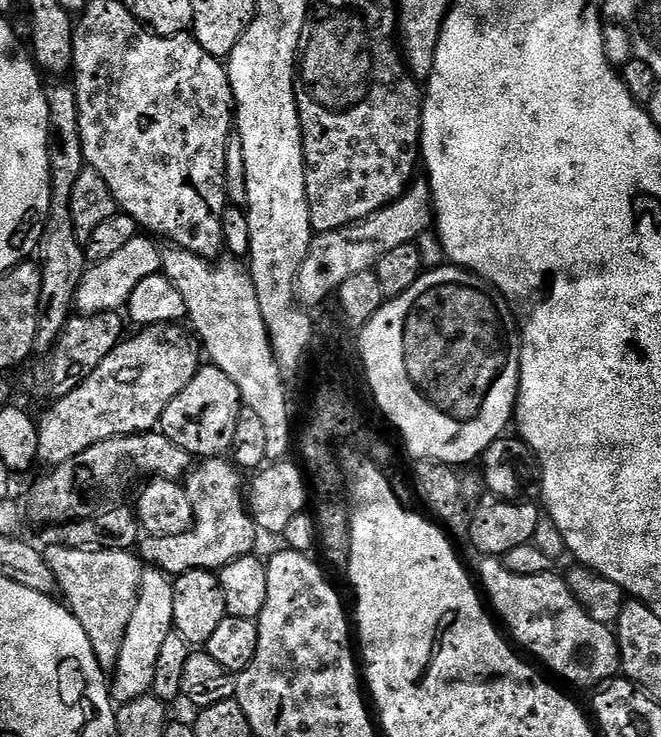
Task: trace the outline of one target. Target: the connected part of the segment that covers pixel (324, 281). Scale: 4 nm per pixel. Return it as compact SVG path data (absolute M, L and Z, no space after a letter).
M416 182L408 191L384 208L379 208L370 218L338 230L322 232L312 237L312 245L300 267L296 279L296 299L305 309L313 310L327 296L331 297L353 274L362 274L375 269L382 254L397 246L414 244L423 232L434 224L432 189L427 183Z

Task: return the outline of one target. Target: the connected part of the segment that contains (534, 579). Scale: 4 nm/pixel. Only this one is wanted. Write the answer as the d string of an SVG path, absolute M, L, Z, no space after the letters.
M484 558L479 562L479 583L490 604L492 599L495 615L504 619L503 627L512 631L511 639L526 651L533 652L550 671L557 672L562 679L580 688L592 689L609 683L621 671L615 631L609 625L594 622L594 618L586 614L568 589L568 581L563 575L547 572L522 578L518 574L510 574L510 570L504 568L503 559Z

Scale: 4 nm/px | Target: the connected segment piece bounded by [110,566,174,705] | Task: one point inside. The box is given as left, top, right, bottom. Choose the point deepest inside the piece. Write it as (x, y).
(151, 623)

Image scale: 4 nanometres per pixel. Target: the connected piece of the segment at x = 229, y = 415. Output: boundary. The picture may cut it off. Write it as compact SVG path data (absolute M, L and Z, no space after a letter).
M204 366L194 374L190 386L166 406L158 428L174 446L182 446L194 458L220 458L231 453L241 407L238 386L229 376L215 366Z

